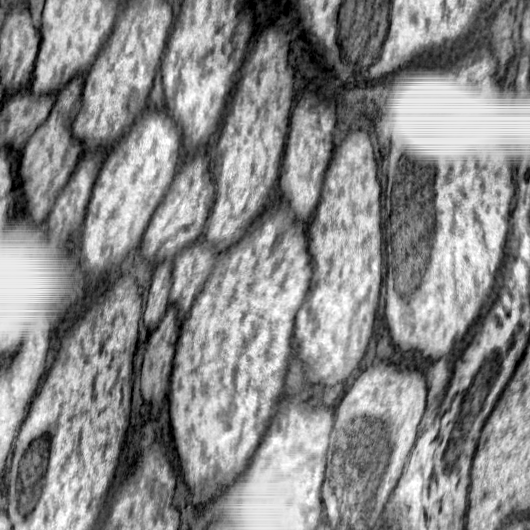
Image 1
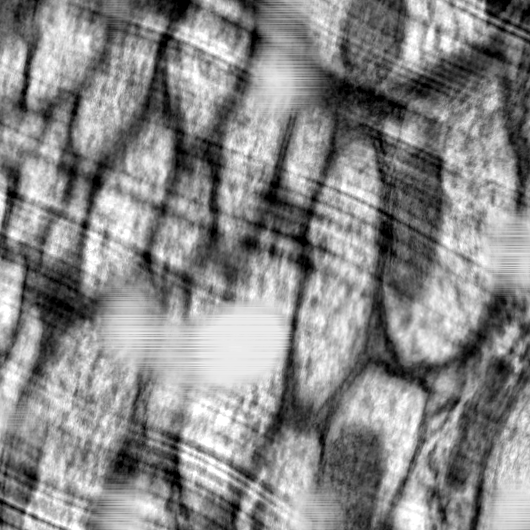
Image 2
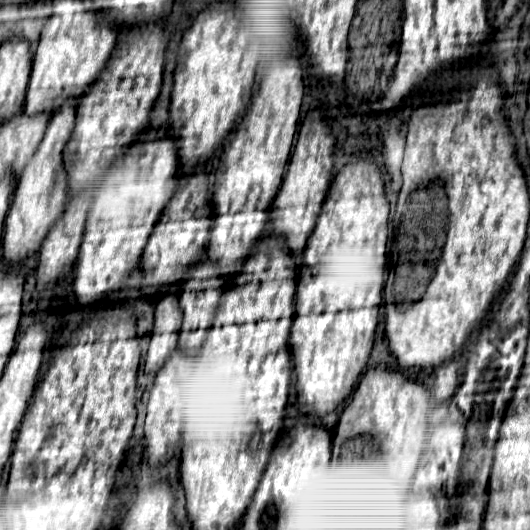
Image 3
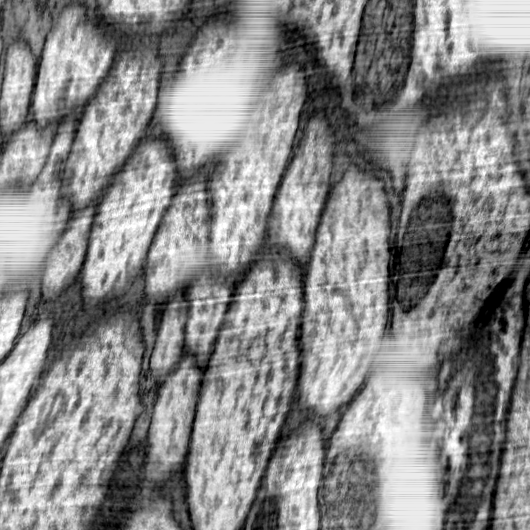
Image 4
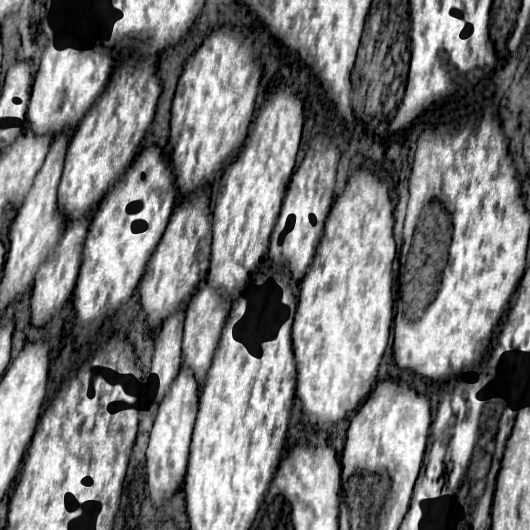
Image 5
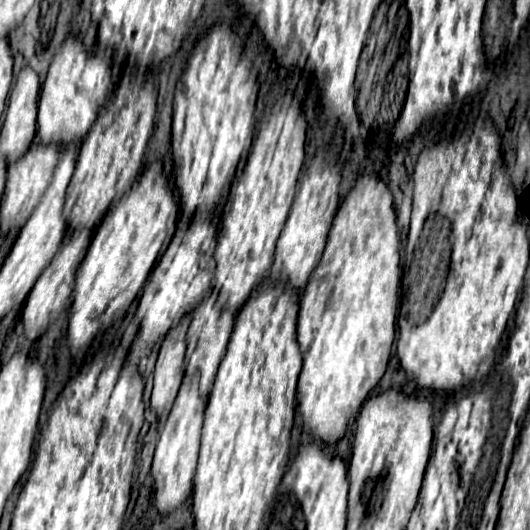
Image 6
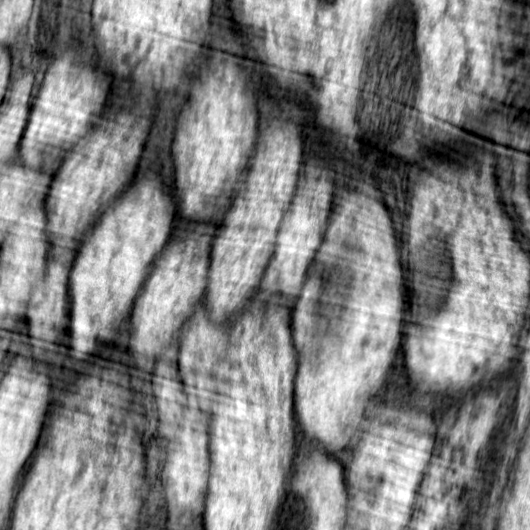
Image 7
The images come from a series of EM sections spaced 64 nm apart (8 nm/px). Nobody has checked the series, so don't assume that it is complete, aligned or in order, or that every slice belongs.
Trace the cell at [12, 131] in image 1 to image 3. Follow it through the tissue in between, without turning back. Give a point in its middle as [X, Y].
[16, 140]

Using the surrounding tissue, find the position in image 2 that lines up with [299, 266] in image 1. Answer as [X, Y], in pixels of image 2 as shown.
[297, 255]

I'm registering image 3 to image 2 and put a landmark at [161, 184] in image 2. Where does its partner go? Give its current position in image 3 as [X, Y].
[158, 186]

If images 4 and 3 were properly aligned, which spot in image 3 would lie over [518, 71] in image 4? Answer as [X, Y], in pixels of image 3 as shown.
[512, 72]

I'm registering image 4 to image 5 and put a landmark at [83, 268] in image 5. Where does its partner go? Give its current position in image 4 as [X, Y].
[89, 264]

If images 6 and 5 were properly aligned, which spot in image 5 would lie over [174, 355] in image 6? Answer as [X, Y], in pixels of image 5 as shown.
[171, 361]

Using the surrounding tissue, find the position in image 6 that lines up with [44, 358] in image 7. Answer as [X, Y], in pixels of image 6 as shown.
[38, 362]

